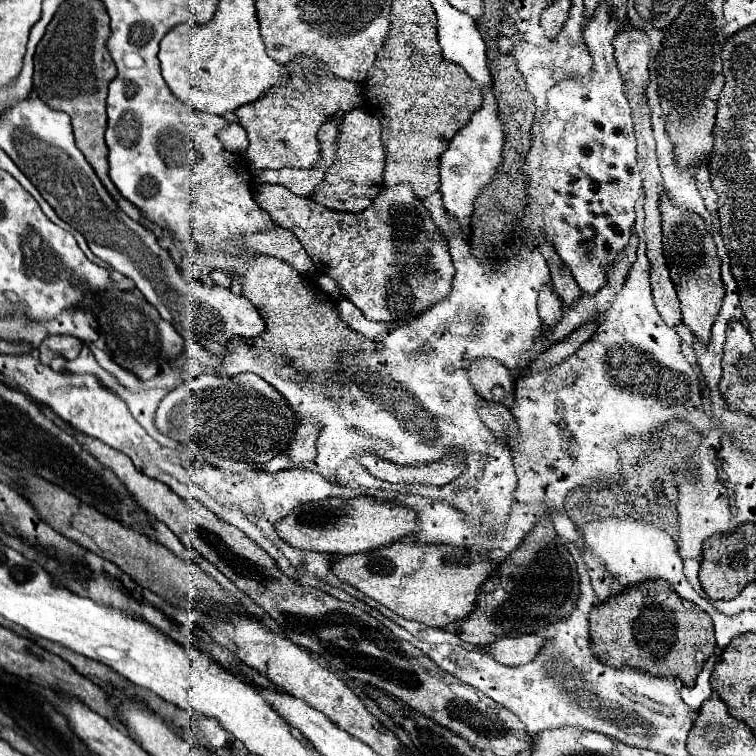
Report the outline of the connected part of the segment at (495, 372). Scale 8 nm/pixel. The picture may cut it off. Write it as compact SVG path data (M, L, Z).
M477 360L475 366L469 368L469 380L483 398L501 402L505 402L505 398L511 396L515 382L513 374L497 360Z

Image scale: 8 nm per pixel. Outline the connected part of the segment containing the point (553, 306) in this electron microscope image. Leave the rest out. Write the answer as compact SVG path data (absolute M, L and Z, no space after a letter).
M545 286L539 294L539 318L543 322L543 328L549 330L551 326L555 326L561 320L561 314L561 300L549 286Z

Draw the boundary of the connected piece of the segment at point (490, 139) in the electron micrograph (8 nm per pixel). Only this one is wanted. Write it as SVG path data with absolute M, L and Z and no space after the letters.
M487 88L483 92L483 102L479 110L471 116L467 128L461 128L457 132L455 142L451 142L449 148L445 150L445 156L441 156L441 188L439 190L443 194L443 204L449 216L463 228L463 232L469 232L469 220L471 220L475 198L493 178L501 162L503 144L505 144L505 132L499 118L499 102L493 90Z

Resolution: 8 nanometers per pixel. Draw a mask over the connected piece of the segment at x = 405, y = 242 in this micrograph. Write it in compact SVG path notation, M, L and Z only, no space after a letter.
M259 184L255 188L253 198L265 212L269 212L275 224L279 224L285 230L291 230L297 236L319 274L331 276L339 284L343 296L349 302L353 302L367 320L397 322L415 318L429 306L443 300L451 290L455 270L451 264L447 242L435 228L429 210L421 204L419 198L415 198L409 184L381 188L373 204L357 214L329 210L311 198L291 194L291 190L279 184Z

